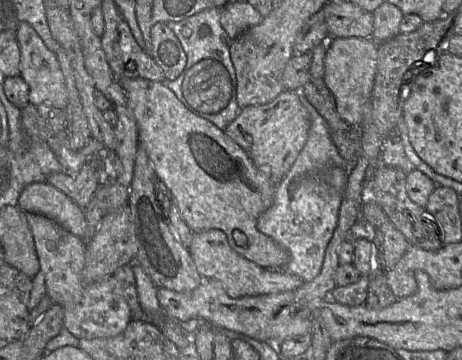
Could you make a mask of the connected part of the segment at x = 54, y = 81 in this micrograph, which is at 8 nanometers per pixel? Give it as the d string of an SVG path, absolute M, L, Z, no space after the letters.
M26 21L18 22L16 38L20 48L20 76L29 87L29 102L65 109L67 89L56 54L45 46L35 29Z

